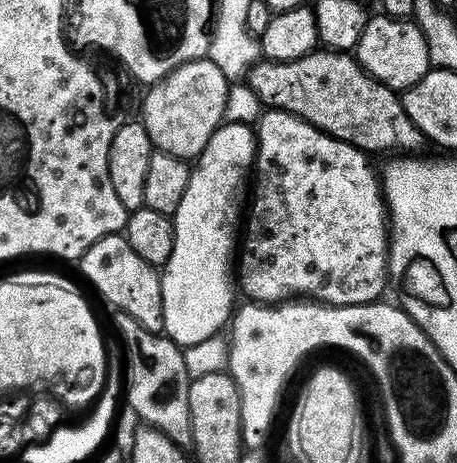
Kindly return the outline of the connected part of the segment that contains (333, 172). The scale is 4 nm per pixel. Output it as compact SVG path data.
M273 108L267 109L265 113L266 115L256 122L258 156L256 181L252 186L254 207L251 210L249 207L248 217L244 222L244 237L240 242L240 257L236 262L236 278L240 283L241 293L243 290L250 297L247 299L258 304L277 304L295 296L317 296L331 306L365 306L368 302L379 301L383 297L382 289L386 286L386 278L388 279L388 206L384 201L384 190L380 185L379 175L377 178L373 168L366 166L367 151L359 149L351 142L334 138L320 127L304 121L298 114L289 114L286 110Z

